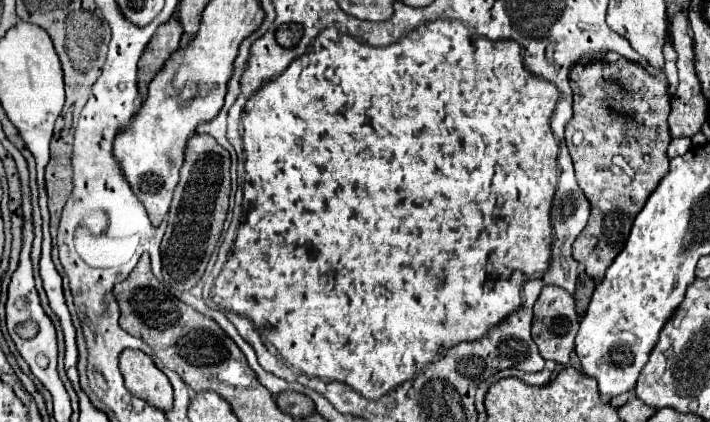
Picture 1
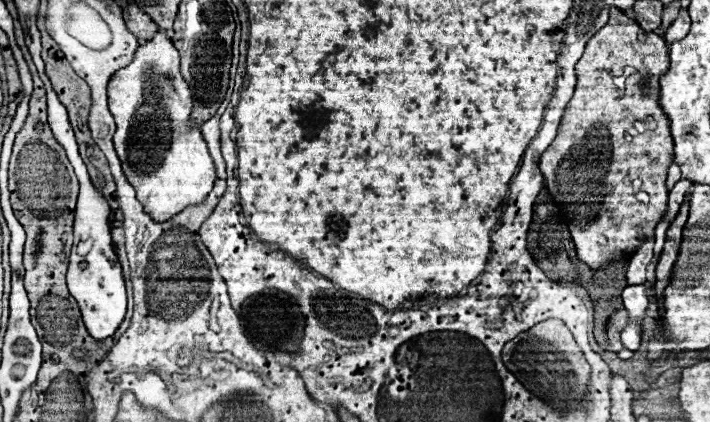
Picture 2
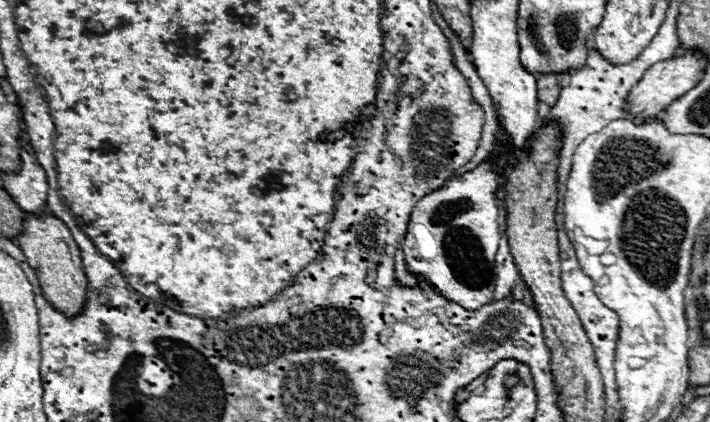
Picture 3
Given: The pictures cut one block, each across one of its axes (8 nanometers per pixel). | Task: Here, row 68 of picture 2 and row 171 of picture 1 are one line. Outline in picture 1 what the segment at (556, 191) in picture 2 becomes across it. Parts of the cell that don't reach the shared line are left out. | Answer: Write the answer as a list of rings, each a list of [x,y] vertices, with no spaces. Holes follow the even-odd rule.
[[[606,52],[602,58],[586,64],[578,64],[578,80],[572,82],[574,88],[574,116],[566,126],[566,146],[574,160],[576,178],[590,202],[590,220],[582,234],[576,238],[572,250],[574,260],[582,262],[586,274],[594,280],[602,280],[612,258],[620,254],[624,242],[628,240],[628,230],[632,228],[632,218],[636,218],[636,210],[644,206],[644,198],[652,194],[660,178],[668,172],[668,156],[666,148],[672,140],[668,130],[668,112],[670,112],[670,94],[666,74],[658,76],[648,74],[640,64],[628,62],[624,56],[616,52]],[[650,154],[652,162],[644,162],[644,156]],[[588,238],[598,238],[598,246],[590,248]]]

